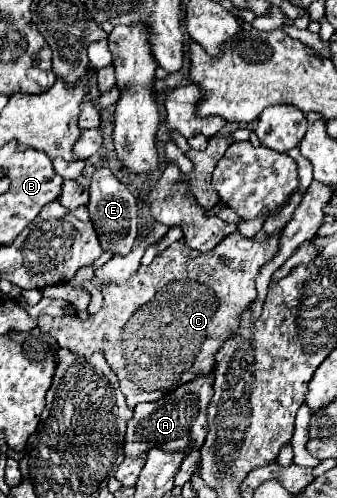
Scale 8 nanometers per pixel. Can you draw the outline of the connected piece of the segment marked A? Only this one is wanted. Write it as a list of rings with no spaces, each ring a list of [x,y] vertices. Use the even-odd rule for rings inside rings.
[[[214,370],[208,374],[200,374],[194,378],[194,382],[186,382],[186,386],[178,386],[178,390],[172,390],[170,394],[162,396],[162,400],[156,402],[142,402],[132,412],[134,416],[126,424],[126,442],[124,442],[124,456],[126,458],[138,458],[138,454],[148,454],[150,448],[162,446],[162,450],[186,450],[190,442],[190,454],[192,450],[200,450],[202,442],[208,434],[208,418],[206,410],[210,404],[210,398],[214,396]]]

